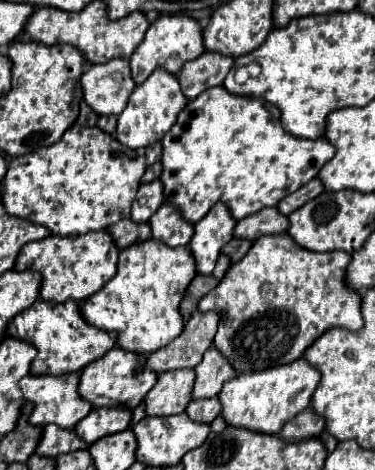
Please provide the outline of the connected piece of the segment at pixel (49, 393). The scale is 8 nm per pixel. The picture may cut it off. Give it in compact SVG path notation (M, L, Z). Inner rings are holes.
M68 373L68 375L60 375L60 377L56 377L56 375L26 375L20 381L20 389L22 389L24 399L34 403L30 423L38 423L38 425L56 423L58 427L74 429L76 423L80 419L84 419L92 409L92 403L88 403L86 399L80 397L78 383L80 383L80 373Z

